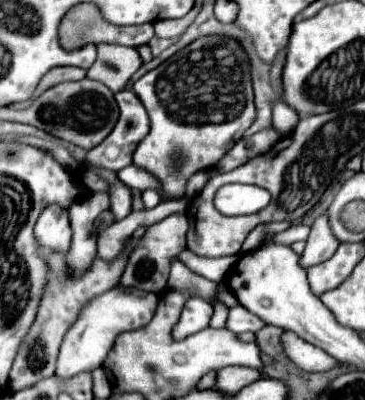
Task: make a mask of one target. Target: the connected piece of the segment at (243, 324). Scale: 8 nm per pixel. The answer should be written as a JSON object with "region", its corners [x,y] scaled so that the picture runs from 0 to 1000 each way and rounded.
{"region":[[[647,763],[647,768],[636,768],[630,783],[625,783],[619,818],[625,818],[636,833],[647,833],[647,838],[658,838],[658,833],[668,833],[668,828],[701,833],[701,828],[712,828],[712,823],[723,818],[723,803],[718,803],[707,788],[696,788],[696,783],[685,783],[679,773],[668,773],[663,763]]]}

